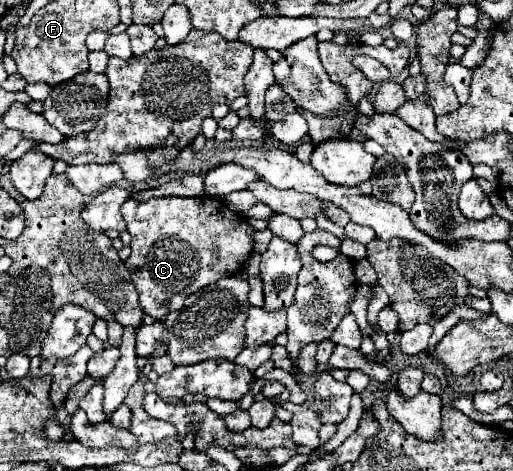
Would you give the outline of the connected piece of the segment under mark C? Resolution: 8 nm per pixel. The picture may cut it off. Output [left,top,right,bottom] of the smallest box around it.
[122,196,254,320]

